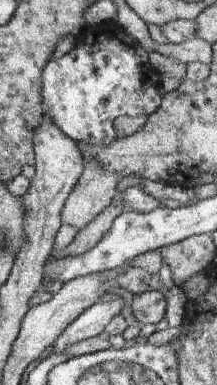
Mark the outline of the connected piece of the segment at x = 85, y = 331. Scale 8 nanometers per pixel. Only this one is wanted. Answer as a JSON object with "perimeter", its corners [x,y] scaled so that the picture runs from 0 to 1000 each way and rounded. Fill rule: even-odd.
{"perimeter":[[[535,766],[535,774],[498,782],[452,782],[406,795],[300,857],[267,873],[249,888],[240,909],[272,917],[332,894],[429,873],[452,873],[525,821],[553,816],[571,782]]]}

